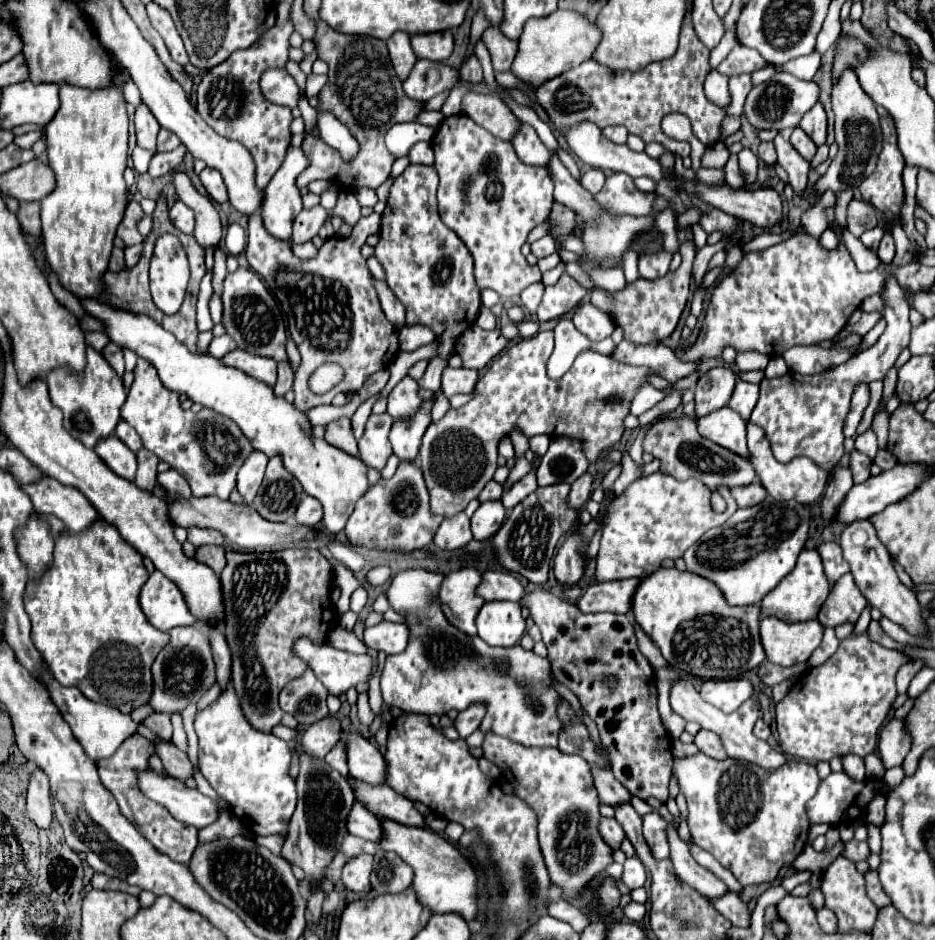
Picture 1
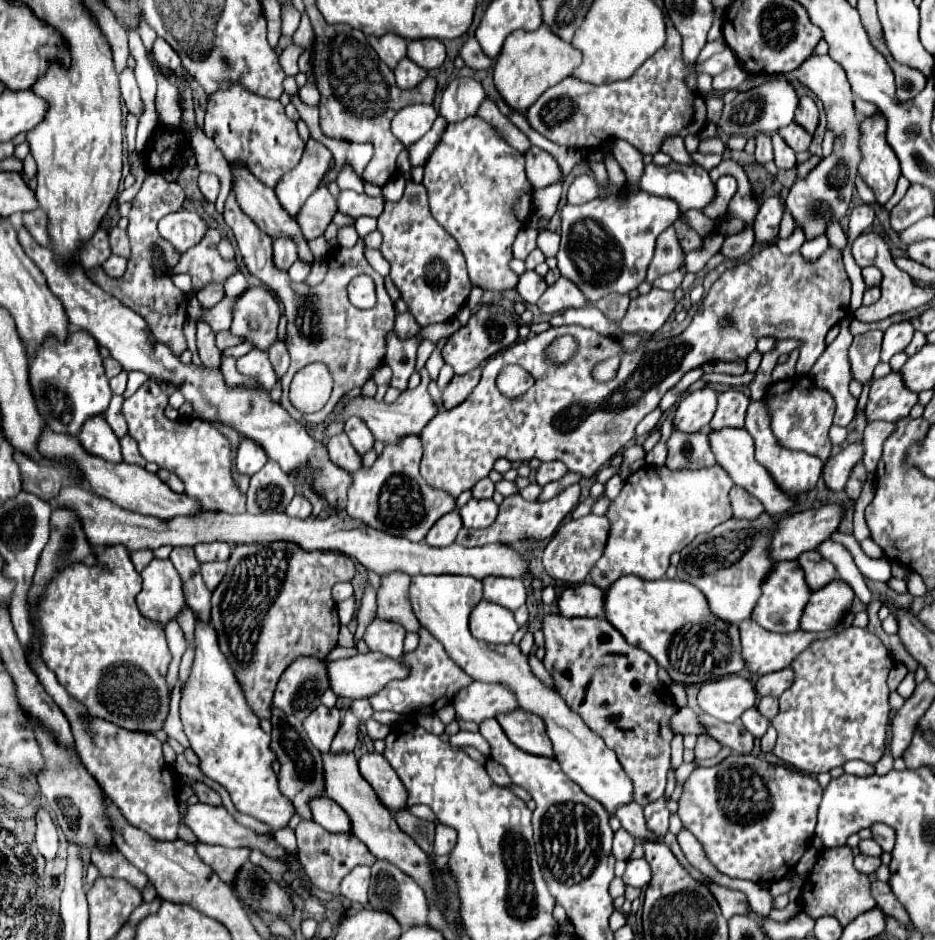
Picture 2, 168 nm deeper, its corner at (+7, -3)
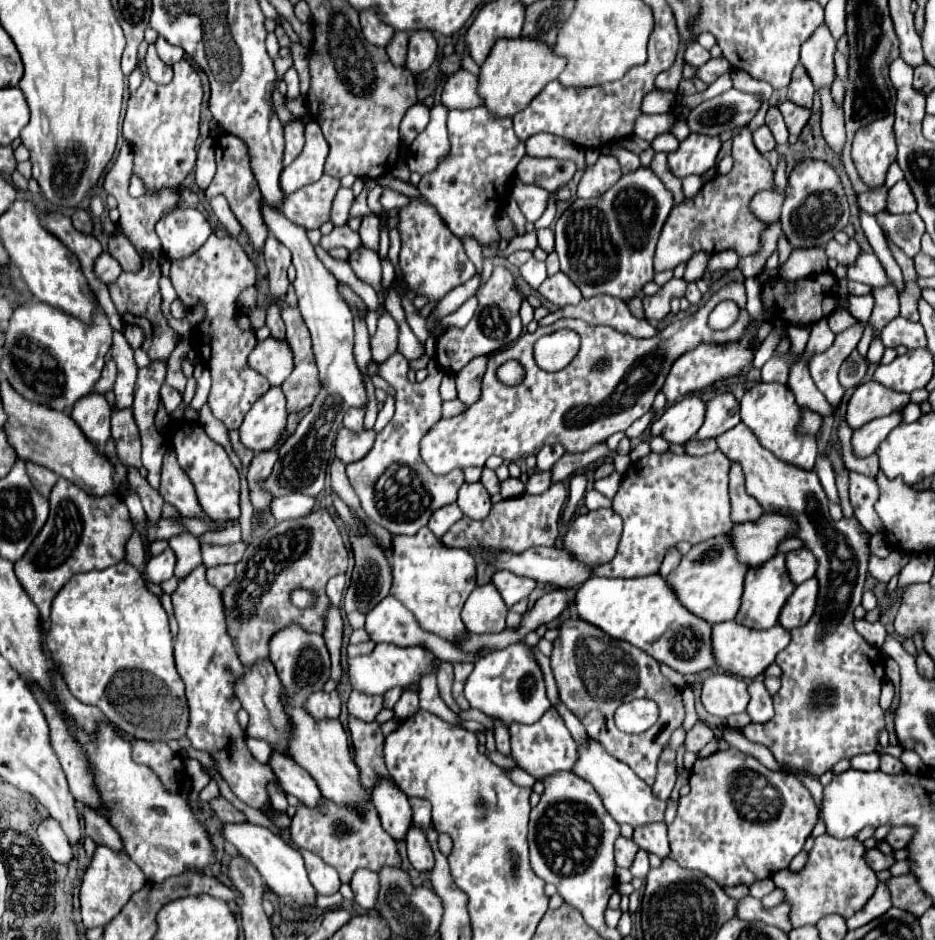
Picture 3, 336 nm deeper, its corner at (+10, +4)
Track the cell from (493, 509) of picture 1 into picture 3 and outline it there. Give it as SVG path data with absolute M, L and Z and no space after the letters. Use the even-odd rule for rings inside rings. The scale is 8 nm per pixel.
M481 481L477 483L463 483L463 487L459 489L459 499L457 505L461 507L461 511L471 517L471 519L485 519L489 515L491 509L491 499L487 489L483 487Z

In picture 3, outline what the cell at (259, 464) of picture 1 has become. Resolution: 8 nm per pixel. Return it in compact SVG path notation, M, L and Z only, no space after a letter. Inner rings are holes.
M271 387L245 415L239 429L241 443L255 453L275 447L287 427L287 415L289 413L281 387Z

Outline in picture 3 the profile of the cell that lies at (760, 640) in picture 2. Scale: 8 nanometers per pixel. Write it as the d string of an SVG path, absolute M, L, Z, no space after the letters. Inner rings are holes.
M725 621L725 623L715 623L711 629L711 645L713 645L717 667L723 673L731 673L745 681L751 681L757 675L761 675L775 661L777 653L787 647L789 639L791 639L789 631L785 631L781 625L775 625L775 629L755 631L737 625L735 621Z

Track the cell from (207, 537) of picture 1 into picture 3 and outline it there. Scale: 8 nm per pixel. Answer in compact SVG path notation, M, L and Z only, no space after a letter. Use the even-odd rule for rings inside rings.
M235 543L235 545L203 545L203 565L205 567L215 567L215 565L227 565L227 563L239 563L245 555L245 543Z

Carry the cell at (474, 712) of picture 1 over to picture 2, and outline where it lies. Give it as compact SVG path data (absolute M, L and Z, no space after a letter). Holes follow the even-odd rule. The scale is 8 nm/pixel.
M472 682L462 688L452 700L456 714L464 722L480 724L484 718L494 718L500 712L510 712L518 708L514 694L504 684Z

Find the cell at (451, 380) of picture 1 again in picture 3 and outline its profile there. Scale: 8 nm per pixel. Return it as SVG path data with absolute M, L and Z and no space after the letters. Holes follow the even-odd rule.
M475 357L465 365L463 371L455 373L455 383L457 383L457 393L459 399L467 405L473 405L481 397L481 379L483 373L487 371L487 361L489 357Z

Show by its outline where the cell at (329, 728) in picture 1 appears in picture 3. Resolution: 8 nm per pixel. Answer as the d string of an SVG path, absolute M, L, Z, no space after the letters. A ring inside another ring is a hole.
M337 691L325 693L311 693L311 697L307 697L305 709L315 717L315 719L335 719L341 713L341 701Z

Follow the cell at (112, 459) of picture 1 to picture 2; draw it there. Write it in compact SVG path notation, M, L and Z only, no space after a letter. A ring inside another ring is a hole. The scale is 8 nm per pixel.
M96 416L94 420L88 420L82 426L82 434L78 436L82 448L90 452L92 456L98 456L102 460L110 460L114 464L122 462L120 454L120 440L114 436L112 428L106 424L102 416Z

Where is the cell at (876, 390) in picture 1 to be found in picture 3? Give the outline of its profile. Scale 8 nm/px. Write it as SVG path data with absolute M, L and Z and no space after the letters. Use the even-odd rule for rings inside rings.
M855 349L841 365L839 369L839 383L845 387L845 389L851 389L851 387L857 387L863 377L867 373L867 361L865 357Z

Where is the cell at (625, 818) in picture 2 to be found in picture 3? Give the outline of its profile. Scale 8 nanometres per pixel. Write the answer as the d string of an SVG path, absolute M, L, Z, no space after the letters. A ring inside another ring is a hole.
M651 823L635 829L633 841L647 853L657 855L659 859L669 857L669 841L667 841L667 825Z

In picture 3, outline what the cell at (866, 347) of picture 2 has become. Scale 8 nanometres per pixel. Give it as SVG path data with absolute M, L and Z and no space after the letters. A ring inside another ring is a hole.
M883 285L883 287L871 287L871 295L875 297L875 309L869 319L869 323L877 329L877 335L881 329L899 315L899 295L893 285Z

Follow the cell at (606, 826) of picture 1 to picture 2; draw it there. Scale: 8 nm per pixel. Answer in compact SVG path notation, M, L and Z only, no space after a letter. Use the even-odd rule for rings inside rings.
M624 828L616 830L614 832L614 842L612 842L612 854L614 854L614 858L616 860L628 860L634 844L636 844L634 838Z

